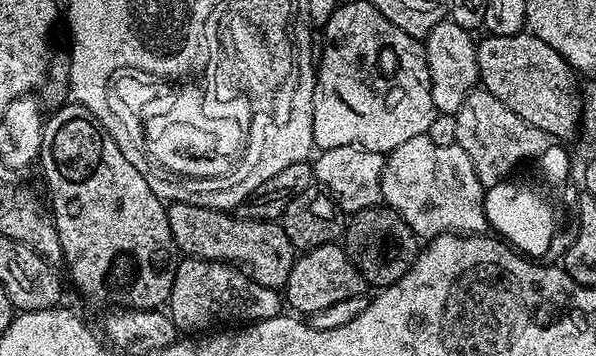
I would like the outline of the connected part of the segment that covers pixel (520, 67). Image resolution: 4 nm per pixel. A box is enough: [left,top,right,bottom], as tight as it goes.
[475,33,577,140]

